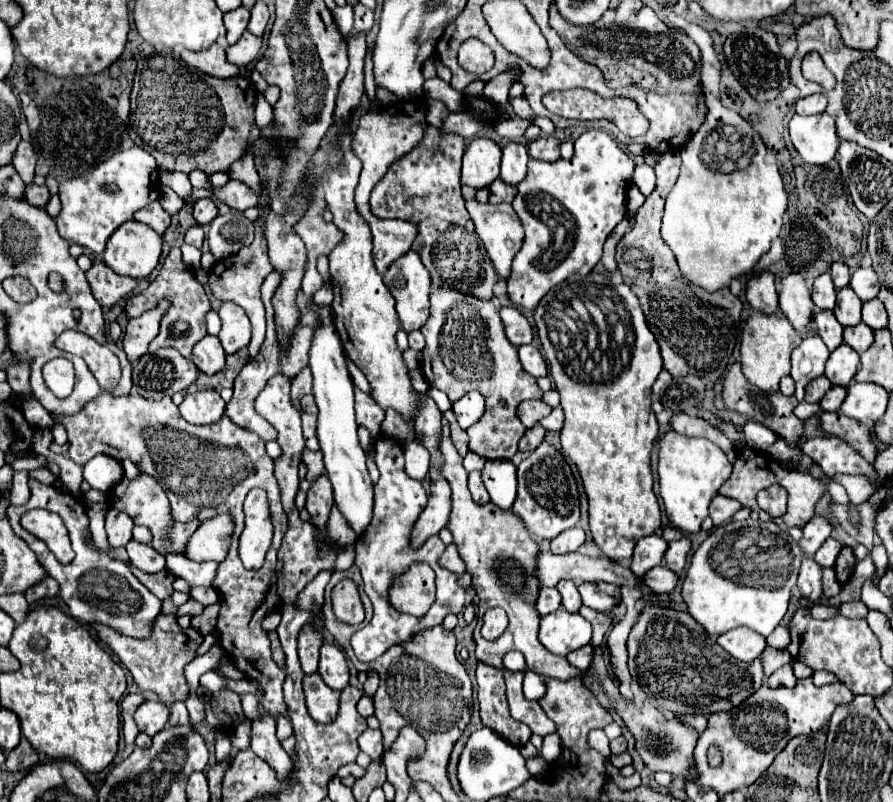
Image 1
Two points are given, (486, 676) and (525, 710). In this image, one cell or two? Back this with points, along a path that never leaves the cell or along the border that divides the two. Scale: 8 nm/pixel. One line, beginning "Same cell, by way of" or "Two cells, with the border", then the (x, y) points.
Two cells, with the border (503, 670), (510, 713), (514, 719), (525, 723), (533, 734)

